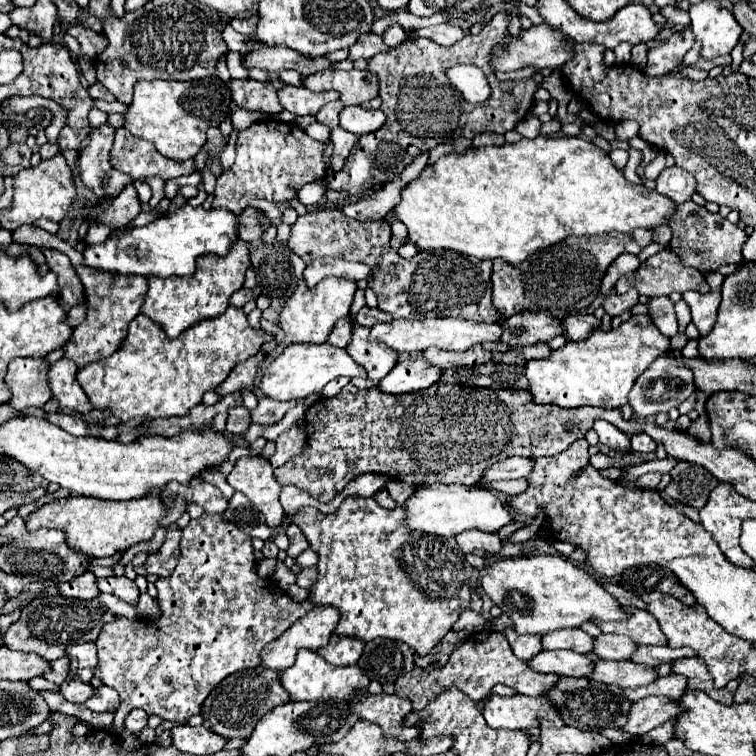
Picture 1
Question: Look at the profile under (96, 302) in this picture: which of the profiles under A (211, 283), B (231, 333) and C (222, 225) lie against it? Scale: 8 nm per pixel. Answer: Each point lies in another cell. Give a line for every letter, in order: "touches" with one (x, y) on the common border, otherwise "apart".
A: touches (144, 295)
B: touches (104, 357)
C: touches (110, 270)

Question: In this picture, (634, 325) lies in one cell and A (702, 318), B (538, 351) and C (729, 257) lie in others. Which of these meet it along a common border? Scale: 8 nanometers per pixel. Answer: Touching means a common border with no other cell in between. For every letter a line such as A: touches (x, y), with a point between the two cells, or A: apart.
A: apart
B: touches (537, 358)
C: apart

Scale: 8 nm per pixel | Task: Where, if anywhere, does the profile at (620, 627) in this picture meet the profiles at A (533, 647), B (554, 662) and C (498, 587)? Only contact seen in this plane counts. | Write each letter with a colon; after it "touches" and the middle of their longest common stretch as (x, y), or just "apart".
A: apart
B: apart
C: touches (613, 620)

